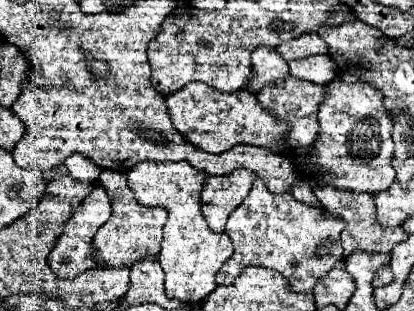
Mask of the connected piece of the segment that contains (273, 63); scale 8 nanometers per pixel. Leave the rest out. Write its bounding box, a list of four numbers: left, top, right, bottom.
[244,49,288,93]

